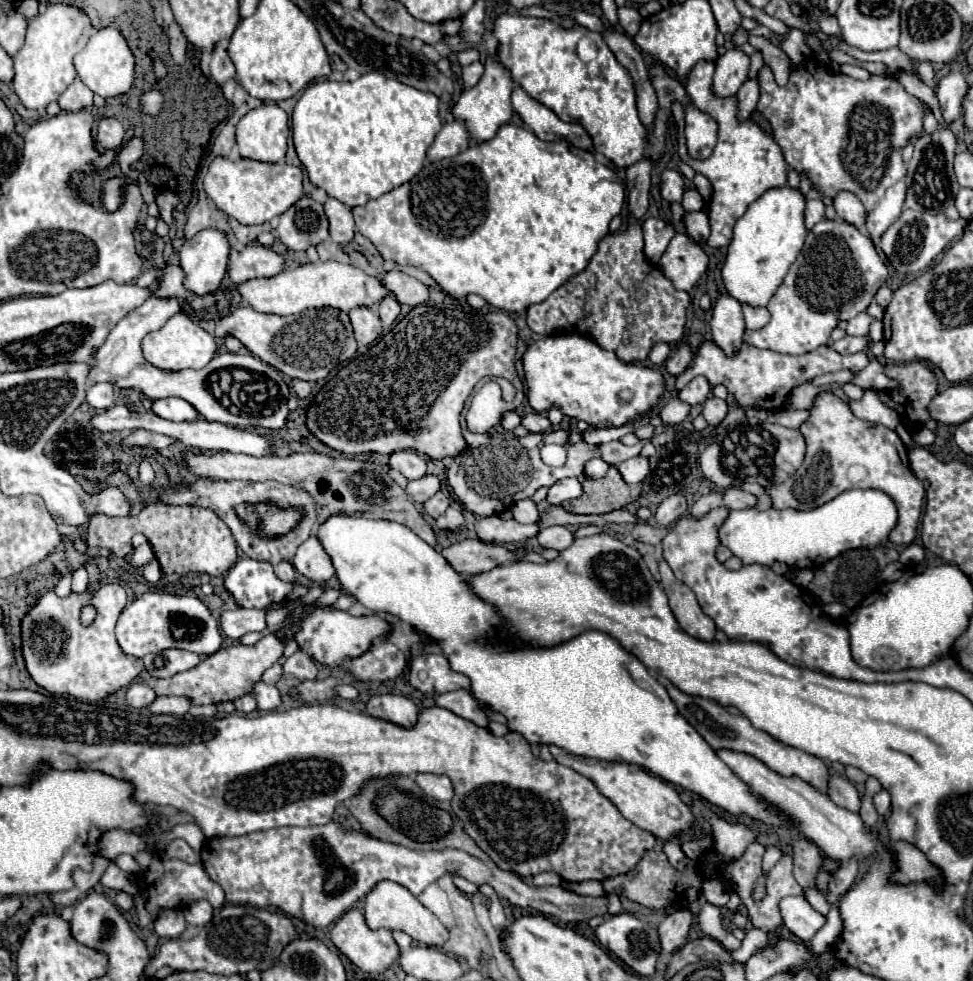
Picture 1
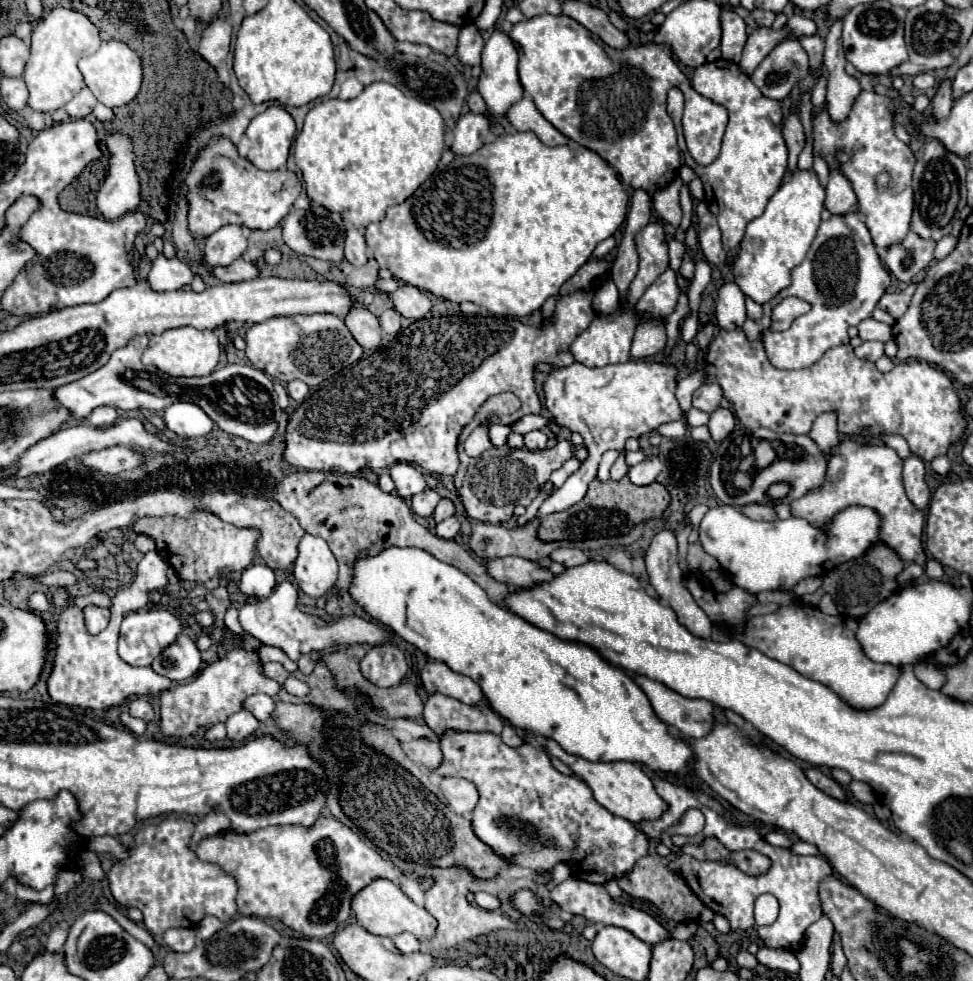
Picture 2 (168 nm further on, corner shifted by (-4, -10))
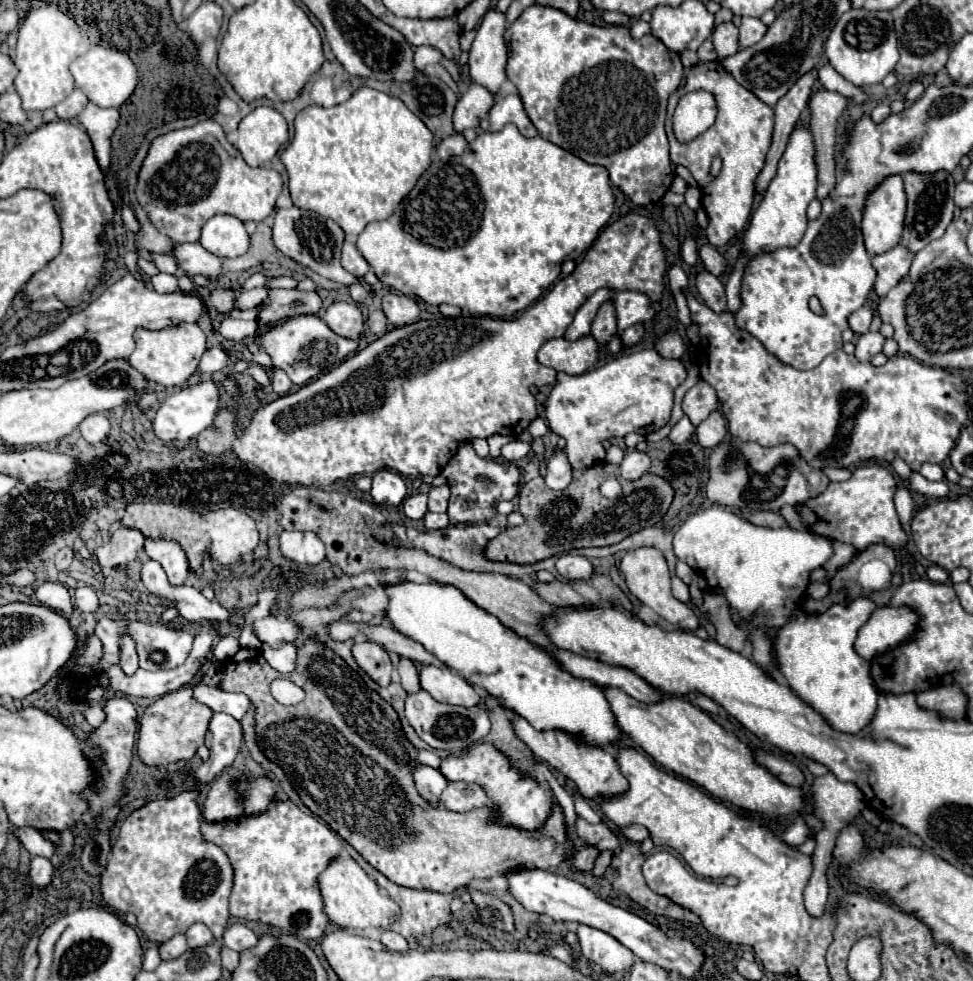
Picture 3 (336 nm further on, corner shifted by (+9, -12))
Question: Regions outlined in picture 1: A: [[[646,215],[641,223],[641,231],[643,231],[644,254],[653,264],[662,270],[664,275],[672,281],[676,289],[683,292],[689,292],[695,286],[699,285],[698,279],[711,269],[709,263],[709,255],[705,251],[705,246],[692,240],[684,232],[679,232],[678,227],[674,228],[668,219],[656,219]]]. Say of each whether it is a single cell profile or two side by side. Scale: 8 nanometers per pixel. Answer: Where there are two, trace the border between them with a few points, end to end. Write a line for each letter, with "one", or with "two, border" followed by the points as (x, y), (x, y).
A: two, border (679, 232), (667, 244), (657, 263)

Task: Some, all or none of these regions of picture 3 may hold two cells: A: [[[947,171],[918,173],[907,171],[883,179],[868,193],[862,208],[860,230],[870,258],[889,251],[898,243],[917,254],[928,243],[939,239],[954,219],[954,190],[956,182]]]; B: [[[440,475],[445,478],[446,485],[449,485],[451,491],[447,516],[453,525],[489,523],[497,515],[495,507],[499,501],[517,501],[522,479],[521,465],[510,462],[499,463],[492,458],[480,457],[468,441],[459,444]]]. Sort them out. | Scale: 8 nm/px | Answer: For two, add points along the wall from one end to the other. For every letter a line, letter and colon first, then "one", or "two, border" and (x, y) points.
A: two, border (902, 174), (906, 206), (900, 242)
B: one

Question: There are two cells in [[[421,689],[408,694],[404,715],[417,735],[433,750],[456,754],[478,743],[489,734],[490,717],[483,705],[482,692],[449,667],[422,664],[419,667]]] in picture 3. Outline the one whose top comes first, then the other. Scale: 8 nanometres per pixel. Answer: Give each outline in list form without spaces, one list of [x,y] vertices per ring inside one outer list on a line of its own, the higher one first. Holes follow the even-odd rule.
[[[422,664],[419,667],[421,689],[439,703],[474,707],[483,703],[482,692],[449,667]]]
[[[420,689],[418,693],[408,694],[404,704],[404,715],[417,735],[434,751],[439,749],[456,754],[481,741],[490,731],[488,708],[483,703],[474,707],[439,703],[424,689]]]

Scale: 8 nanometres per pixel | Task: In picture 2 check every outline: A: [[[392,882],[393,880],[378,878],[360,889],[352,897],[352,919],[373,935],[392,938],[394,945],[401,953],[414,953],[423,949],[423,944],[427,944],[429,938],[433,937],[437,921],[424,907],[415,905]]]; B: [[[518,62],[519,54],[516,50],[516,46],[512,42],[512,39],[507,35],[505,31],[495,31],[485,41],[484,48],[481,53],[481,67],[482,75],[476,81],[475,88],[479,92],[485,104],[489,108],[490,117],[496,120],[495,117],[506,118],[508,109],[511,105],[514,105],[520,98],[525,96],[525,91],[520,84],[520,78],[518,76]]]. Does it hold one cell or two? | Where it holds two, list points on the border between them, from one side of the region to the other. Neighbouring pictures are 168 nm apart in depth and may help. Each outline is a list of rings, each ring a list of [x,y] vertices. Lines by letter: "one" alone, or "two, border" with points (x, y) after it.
A: two, border (392, 938), (399, 932), (406, 931), (411, 932), (423, 943)
B: one

